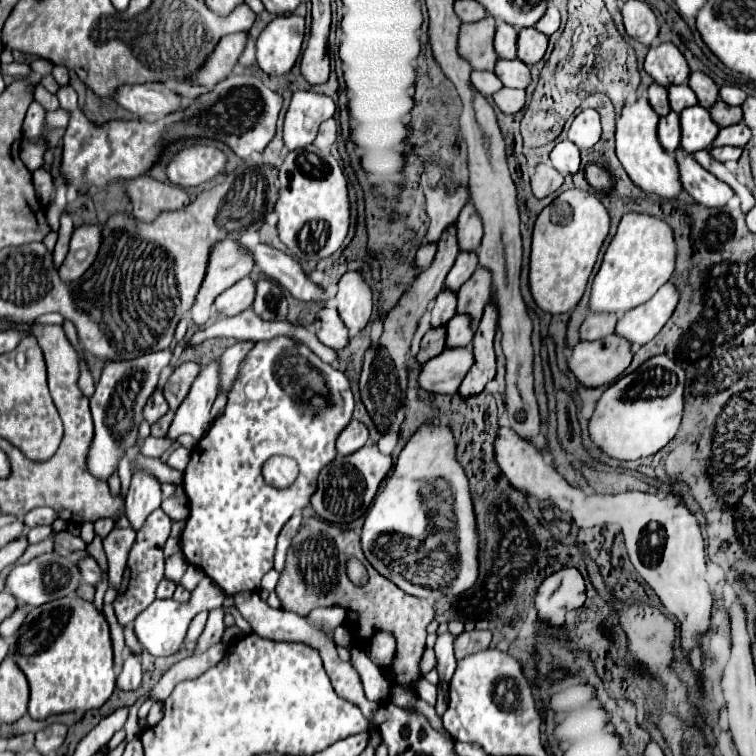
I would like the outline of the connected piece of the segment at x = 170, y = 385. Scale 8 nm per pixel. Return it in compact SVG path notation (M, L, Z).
M183 362L181 366L173 370L173 374L169 376L169 380L163 386L163 396L171 410L177 410L179 404L185 400L197 374L199 374L199 366L195 362Z

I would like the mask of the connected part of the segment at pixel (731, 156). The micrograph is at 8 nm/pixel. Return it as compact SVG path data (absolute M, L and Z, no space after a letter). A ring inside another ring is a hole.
M723 146L723 148L713 148L711 154L713 154L713 158L717 158L719 162L729 162L729 160L739 160L741 154L743 154L743 148Z

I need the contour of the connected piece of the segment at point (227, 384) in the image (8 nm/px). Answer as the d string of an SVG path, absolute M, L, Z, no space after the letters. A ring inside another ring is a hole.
M253 340L237 342L223 352L223 356L221 356L221 390L231 390L235 374L239 372L239 362L247 356L247 352L253 346L255 346Z

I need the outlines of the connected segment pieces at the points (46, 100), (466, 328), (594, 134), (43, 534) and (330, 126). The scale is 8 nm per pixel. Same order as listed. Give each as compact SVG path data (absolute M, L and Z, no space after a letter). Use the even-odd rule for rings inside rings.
M41 84L35 88L35 100L37 100L41 106L45 106L45 110L57 110L57 108L59 108L57 96L51 94L51 92L47 92Z
M455 314L451 322L445 326L445 330L447 330L445 346L469 346L473 340L469 318L463 318L463 314Z
M583 110L575 116L567 138L577 144L581 150L587 150L591 146L595 146L601 138L601 122L599 122L599 114L595 110Z
M51 525L37 526L35 528L32 528L28 532L27 539L30 544L36 544L41 540L46 539L51 533L52 533ZM30 539L34 541L30 541Z
M335 118L323 122L321 128L319 128L319 134L317 134L317 138L315 138L315 144L317 144L319 148L329 148L329 146L333 146L335 140L337 140L337 130L339 130L339 126L337 126L337 120L335 120Z

